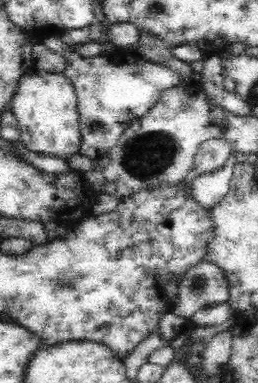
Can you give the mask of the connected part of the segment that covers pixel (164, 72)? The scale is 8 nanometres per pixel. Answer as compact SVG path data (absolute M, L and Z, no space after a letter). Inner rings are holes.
M60 33L40 38L40 42L44 43L54 55L66 61L66 67L61 74L74 88L77 98L83 140L80 154L94 159L106 156L118 143L127 124L146 115L163 91L188 82L186 77L176 70L139 58L116 64L107 56L83 56L74 46L64 43Z

